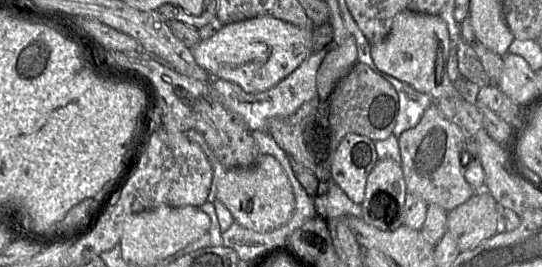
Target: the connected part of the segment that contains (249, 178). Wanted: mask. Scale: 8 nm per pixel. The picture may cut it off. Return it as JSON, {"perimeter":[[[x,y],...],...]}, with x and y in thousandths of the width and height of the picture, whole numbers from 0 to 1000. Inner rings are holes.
{"perimeter":[[[478,577],[470,610],[456,629],[415,629],[400,596],[389,599],[399,697],[399,749],[410,757],[426,794],[432,828],[472,869],[502,865],[535,820],[542,787],[539,700],[515,607],[498,581]]]}

